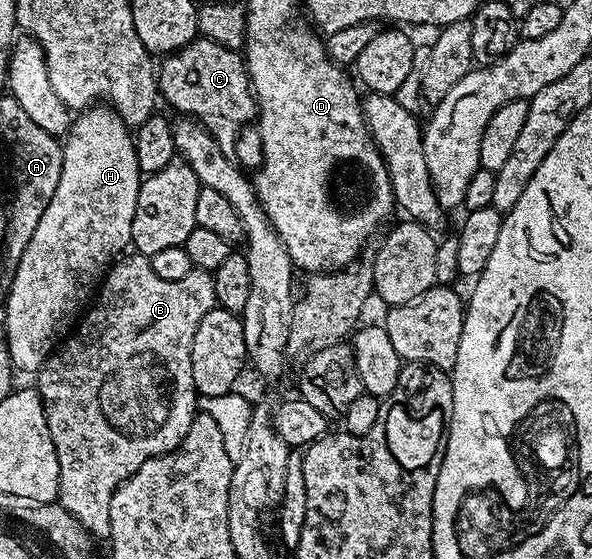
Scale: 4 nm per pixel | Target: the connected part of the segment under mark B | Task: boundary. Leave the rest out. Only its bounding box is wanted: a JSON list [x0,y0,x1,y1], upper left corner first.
[36,252,216,540]

